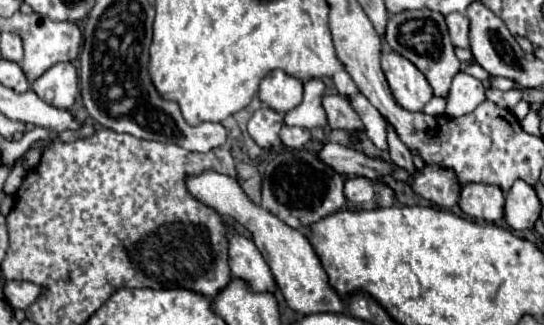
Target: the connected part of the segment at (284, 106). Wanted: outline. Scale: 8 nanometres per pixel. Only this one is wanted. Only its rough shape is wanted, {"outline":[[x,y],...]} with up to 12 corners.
{"outline":[[281,69],[259,87],[259,99],[287,113],[303,99],[303,81]]}

